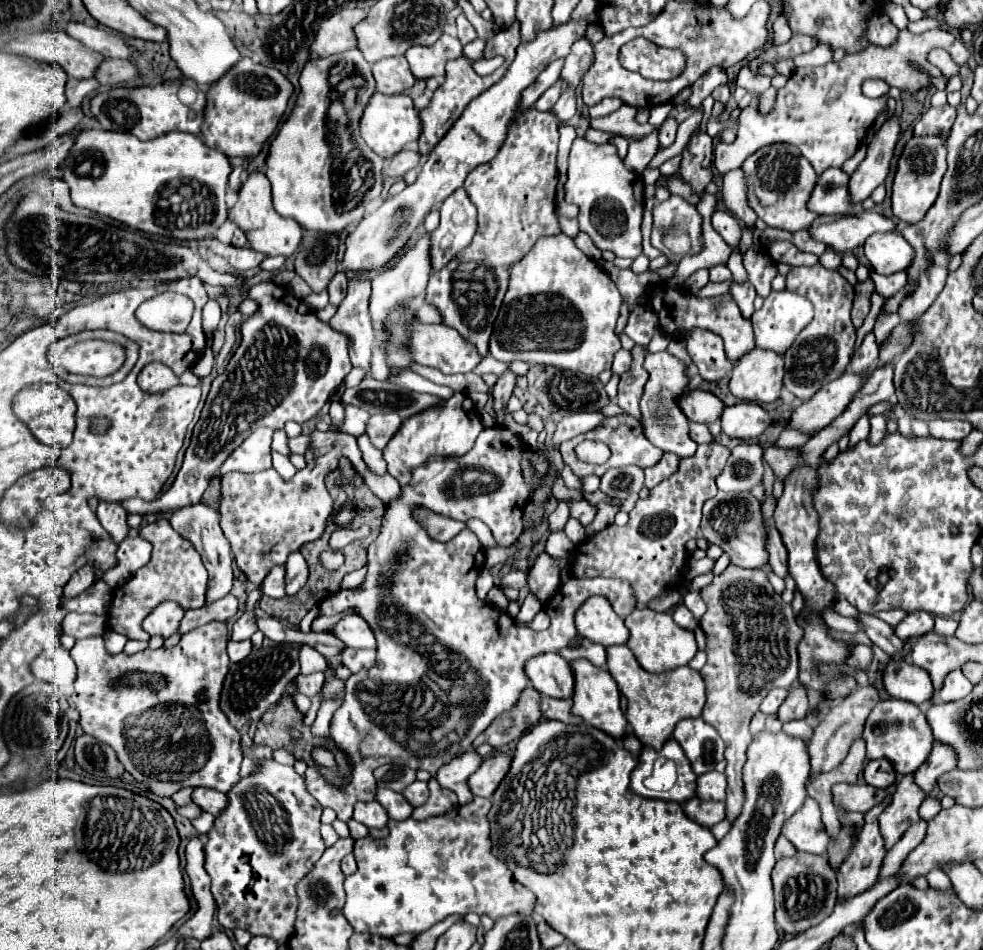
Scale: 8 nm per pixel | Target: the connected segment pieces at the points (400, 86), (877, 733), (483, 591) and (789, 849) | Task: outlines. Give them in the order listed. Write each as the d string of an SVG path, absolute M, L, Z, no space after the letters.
M386 57L372 65L372 73L376 79L376 89L386 95L404 93L414 85L414 75L406 57Z
M900 699L880 701L880 705L876 705L876 709L870 713L862 737L868 749L866 759L888 759L900 775L914 773L920 765L924 765L934 743L932 729L922 709Z
M484 569L484 571L480 573L478 581L476 581L476 595L480 597L480 599L486 599L488 591L490 591L492 587L494 587L492 575L490 575L490 571L488 571L488 569Z
M780 835L780 841L776 841L776 847L774 847L774 853L776 853L776 859L782 859L782 857L792 857L796 853L796 847Z

